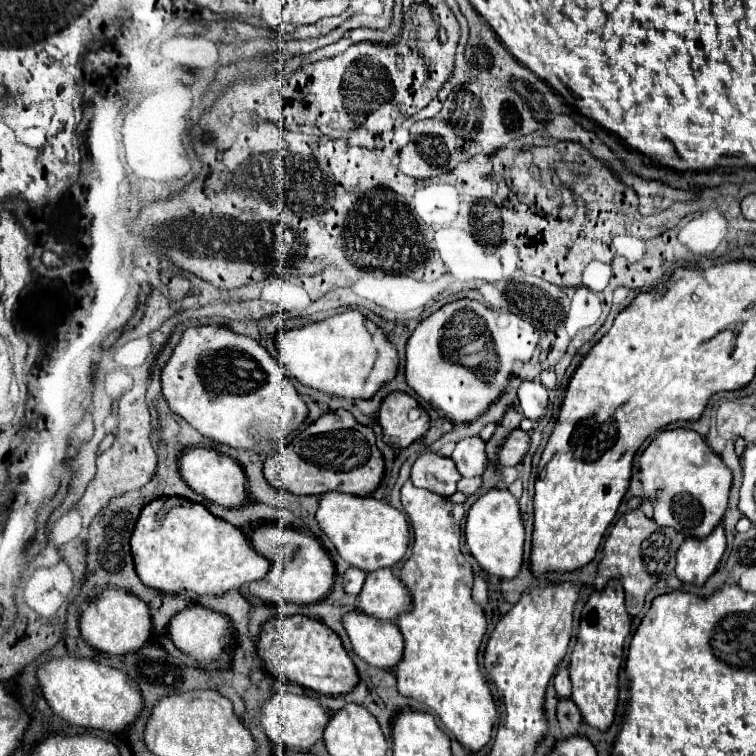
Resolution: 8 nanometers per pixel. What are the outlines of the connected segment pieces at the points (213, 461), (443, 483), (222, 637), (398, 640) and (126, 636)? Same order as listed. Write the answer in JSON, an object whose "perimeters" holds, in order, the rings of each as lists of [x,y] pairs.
{"perimeters":[[[[194,447],[194,449],[188,449],[184,455],[178,457],[178,467],[180,467],[180,475],[184,477],[184,481],[198,495],[202,495],[204,499],[220,505],[222,509],[234,509],[234,507],[240,507],[248,501],[244,469],[228,455],[222,455],[214,449]]],[[[430,451],[422,453],[412,467],[412,483],[416,487],[424,487],[444,497],[456,493],[456,483],[460,479],[462,475],[450,457],[440,457]]],[[[190,605],[188,609],[182,609],[180,613],[176,613],[172,619],[170,619],[170,625],[168,625],[168,633],[174,641],[174,645],[190,655],[192,659],[196,661],[204,661],[204,663],[212,663],[212,661],[218,661],[222,651],[230,645],[232,641],[232,629],[230,629],[230,621],[228,617],[224,617],[222,613],[216,613],[212,609],[206,609],[202,605]]],[[[352,611],[344,615],[344,627],[356,655],[368,665],[394,669],[394,665],[402,661],[404,639],[396,623],[368,617],[362,611]]],[[[106,589],[100,597],[90,601],[88,609],[80,617],[80,633],[88,645],[108,655],[136,653],[152,635],[152,619],[148,605],[128,591]]]]}

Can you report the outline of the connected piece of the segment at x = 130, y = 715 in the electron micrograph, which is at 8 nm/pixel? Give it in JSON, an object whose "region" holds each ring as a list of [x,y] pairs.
{"region":[[[74,655],[62,657],[62,659],[52,659],[50,663],[40,667],[38,681],[40,681],[42,693],[48,701],[48,705],[52,707],[52,711],[76,727],[124,733],[138,719],[138,715],[144,709],[144,699],[140,697],[140,687],[126,673],[122,673],[120,669],[114,669],[114,667],[94,663],[90,659],[82,659],[82,657],[74,657]]]}

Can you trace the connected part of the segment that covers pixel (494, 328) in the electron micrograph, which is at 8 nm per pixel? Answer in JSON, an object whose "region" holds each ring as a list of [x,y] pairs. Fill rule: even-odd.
{"region":[[[458,299],[424,319],[408,339],[406,381],[424,401],[428,401],[434,409],[440,409],[444,417],[452,423],[472,423],[480,415],[484,415],[492,403],[500,399],[512,375],[514,363],[528,363],[536,345],[538,331],[518,315],[510,311],[492,311],[472,299]],[[478,349],[490,349],[496,355],[500,355],[500,359],[472,359],[472,355],[478,353]]]}

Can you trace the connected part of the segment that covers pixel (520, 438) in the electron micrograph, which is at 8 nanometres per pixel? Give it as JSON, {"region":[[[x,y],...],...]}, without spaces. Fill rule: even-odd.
{"region":[[[516,429],[500,447],[500,453],[498,453],[500,467],[518,465],[528,453],[528,449],[530,449],[530,435],[524,433],[522,429]]]}

